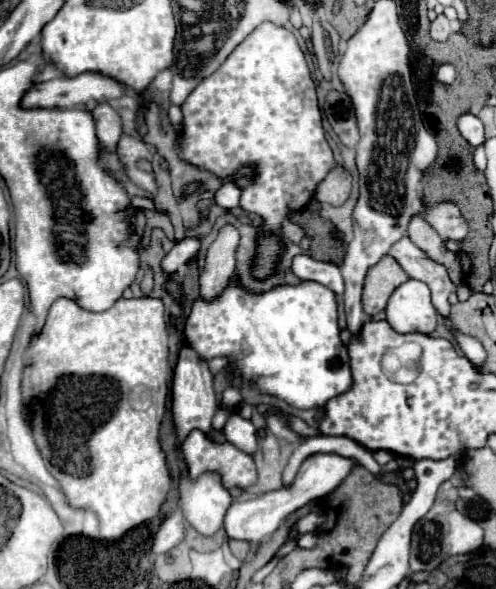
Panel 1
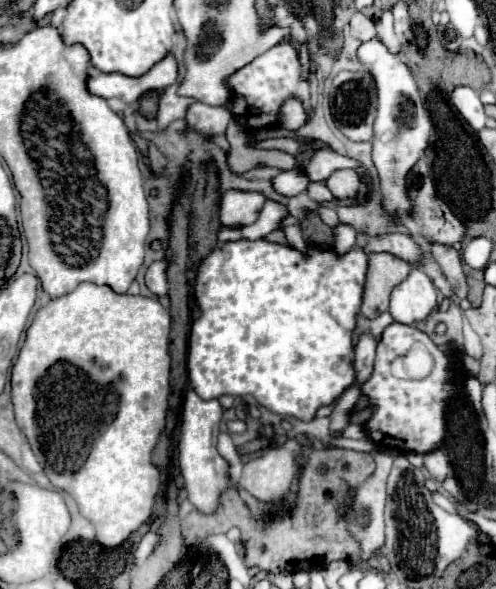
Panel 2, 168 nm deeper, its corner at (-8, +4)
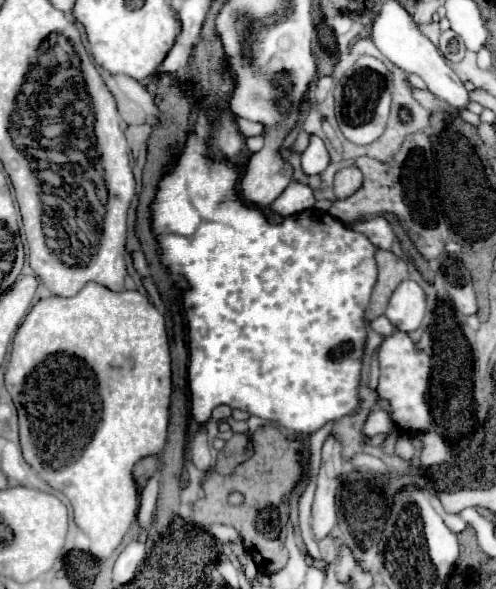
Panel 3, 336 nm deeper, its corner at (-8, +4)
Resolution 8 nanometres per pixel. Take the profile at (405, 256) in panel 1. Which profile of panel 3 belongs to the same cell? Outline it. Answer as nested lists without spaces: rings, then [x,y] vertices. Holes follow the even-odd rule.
[[[372,216],[368,220],[362,220],[362,222],[356,222],[354,224],[354,230],[356,232],[362,232],[370,238],[370,242],[376,246],[376,248],[382,248],[382,250],[390,250],[392,242],[394,242],[394,232],[390,228],[390,224],[386,222],[386,218],[382,216]]]

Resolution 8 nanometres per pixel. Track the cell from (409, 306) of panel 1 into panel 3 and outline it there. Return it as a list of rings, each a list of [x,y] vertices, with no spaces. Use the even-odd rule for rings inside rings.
[[[404,280],[394,290],[384,316],[392,322],[392,326],[396,326],[396,330],[408,334],[420,328],[424,312],[426,312],[424,290],[414,280]]]

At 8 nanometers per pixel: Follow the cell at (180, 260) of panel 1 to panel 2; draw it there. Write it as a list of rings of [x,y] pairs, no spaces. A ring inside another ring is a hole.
[[[160,260],[150,264],[148,272],[146,272],[146,286],[150,292],[154,292],[156,296],[164,296],[168,292],[168,276],[166,276],[166,268],[168,262]]]

